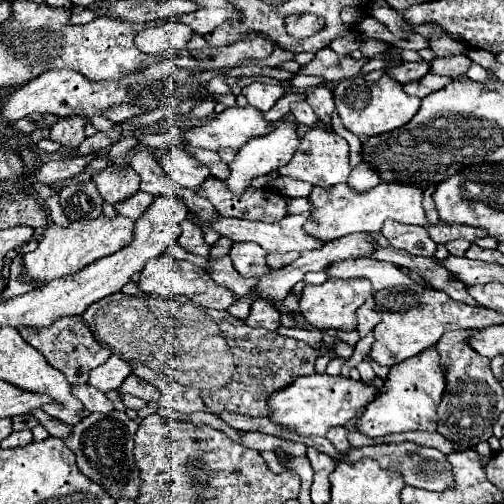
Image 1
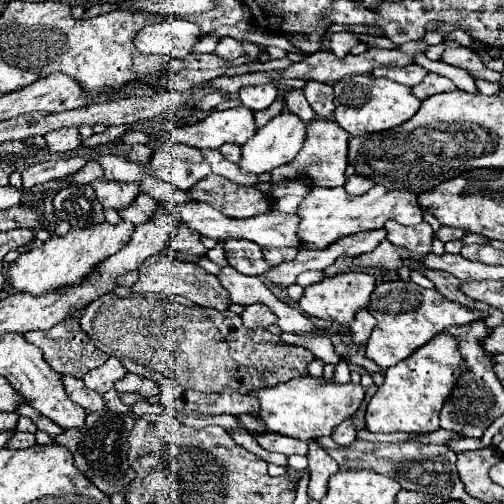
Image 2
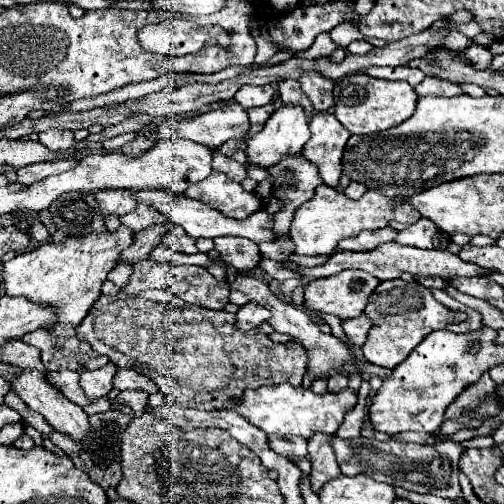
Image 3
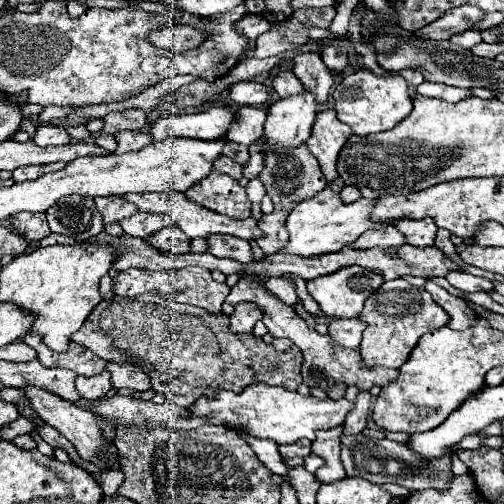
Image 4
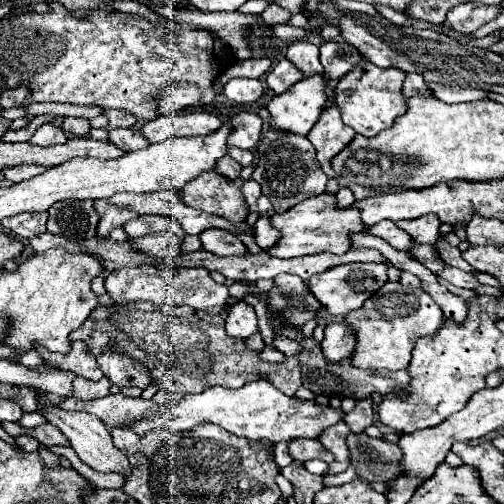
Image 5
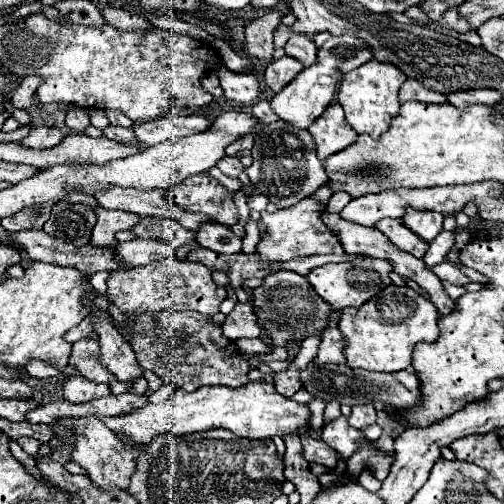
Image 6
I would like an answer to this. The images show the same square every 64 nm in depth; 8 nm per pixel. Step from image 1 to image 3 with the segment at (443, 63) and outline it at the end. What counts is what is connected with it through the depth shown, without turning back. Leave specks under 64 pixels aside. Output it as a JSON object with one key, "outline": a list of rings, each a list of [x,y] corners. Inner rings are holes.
{"outline":[[[472,44],[470,48],[466,48],[464,54],[466,54],[466,58],[468,58],[478,70],[488,68],[490,62],[492,62],[492,58],[494,58],[494,54],[490,52],[490,48],[488,48],[488,46],[480,46],[480,44]]]}

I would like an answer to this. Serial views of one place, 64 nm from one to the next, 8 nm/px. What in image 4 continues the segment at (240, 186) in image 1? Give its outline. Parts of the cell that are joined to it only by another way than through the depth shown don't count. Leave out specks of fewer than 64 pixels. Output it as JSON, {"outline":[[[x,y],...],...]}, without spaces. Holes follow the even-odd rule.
{"outline":[[[304,88],[298,96],[278,98],[268,108],[264,140],[282,148],[298,146],[308,140],[318,114],[318,100]]]}

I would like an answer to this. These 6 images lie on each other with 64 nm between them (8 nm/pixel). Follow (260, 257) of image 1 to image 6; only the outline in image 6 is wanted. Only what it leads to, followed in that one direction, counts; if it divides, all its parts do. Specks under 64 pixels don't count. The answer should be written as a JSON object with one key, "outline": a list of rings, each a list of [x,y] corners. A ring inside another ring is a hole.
{"outline":[[[218,222],[200,224],[196,230],[196,242],[202,248],[210,248],[218,254],[238,254],[242,250],[242,240],[228,226]]]}

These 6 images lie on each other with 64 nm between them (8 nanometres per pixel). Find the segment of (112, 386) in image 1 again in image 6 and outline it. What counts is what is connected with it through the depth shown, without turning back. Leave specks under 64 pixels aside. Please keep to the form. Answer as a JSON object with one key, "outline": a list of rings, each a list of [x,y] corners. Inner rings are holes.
{"outline":[[[70,376],[62,384],[62,392],[64,392],[64,400],[68,400],[72,404],[80,404],[80,402],[90,402],[90,400],[108,396],[110,388],[108,388],[108,384],[90,382],[84,376]]]}

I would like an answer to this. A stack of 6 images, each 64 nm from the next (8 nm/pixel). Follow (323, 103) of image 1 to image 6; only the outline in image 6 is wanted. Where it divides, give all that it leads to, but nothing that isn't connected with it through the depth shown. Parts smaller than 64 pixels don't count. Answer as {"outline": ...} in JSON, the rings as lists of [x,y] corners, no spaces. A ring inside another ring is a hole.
{"outline":[[[290,34],[286,46],[284,46],[284,52],[288,56],[296,56],[304,66],[308,64],[314,64],[316,62],[316,46],[314,42],[304,36],[304,34]]]}

